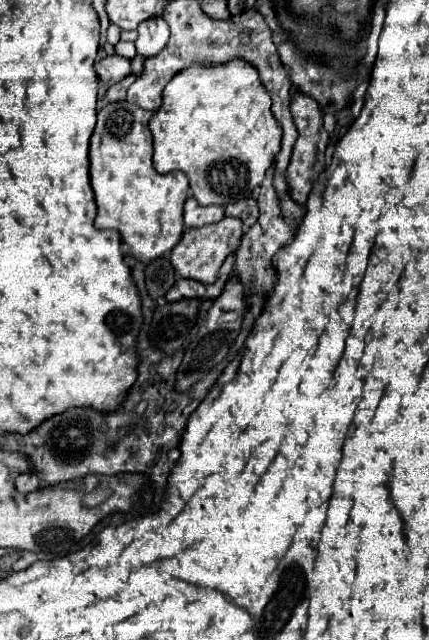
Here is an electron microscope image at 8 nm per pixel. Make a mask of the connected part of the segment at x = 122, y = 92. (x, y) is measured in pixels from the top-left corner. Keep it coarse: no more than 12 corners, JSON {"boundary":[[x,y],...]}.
{"boundary":[[134,75],[106,91],[110,103],[124,101],[128,87],[134,83]]}

